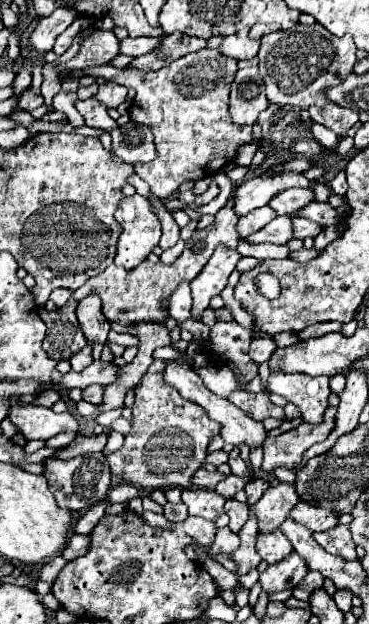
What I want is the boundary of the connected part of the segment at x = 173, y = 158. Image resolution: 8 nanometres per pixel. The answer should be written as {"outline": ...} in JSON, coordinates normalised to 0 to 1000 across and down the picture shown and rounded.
{"outline":[[[547,79],[547,82],[488,91],[482,98],[461,101],[455,107],[439,107],[434,114],[390,117],[390,114],[352,111],[352,107],[314,109],[285,103],[190,114],[168,130],[217,127],[228,120],[244,120],[257,127],[276,123],[290,130],[301,128],[336,139],[369,143],[369,155],[352,171],[352,191],[379,200],[396,200],[417,213],[417,229],[423,229],[423,242],[428,242],[428,255],[417,255],[417,261],[369,264],[369,280],[407,296],[407,306],[428,319],[450,322],[482,309],[482,300],[499,290],[537,290],[547,284],[564,284],[564,280],[596,274],[612,261],[623,261],[634,255],[645,232],[683,226],[683,204],[645,204],[645,200],[623,197],[623,184],[618,184],[618,149],[623,149],[623,133],[629,133],[640,114],[645,111],[640,111],[634,95],[612,95],[591,79]]]}

